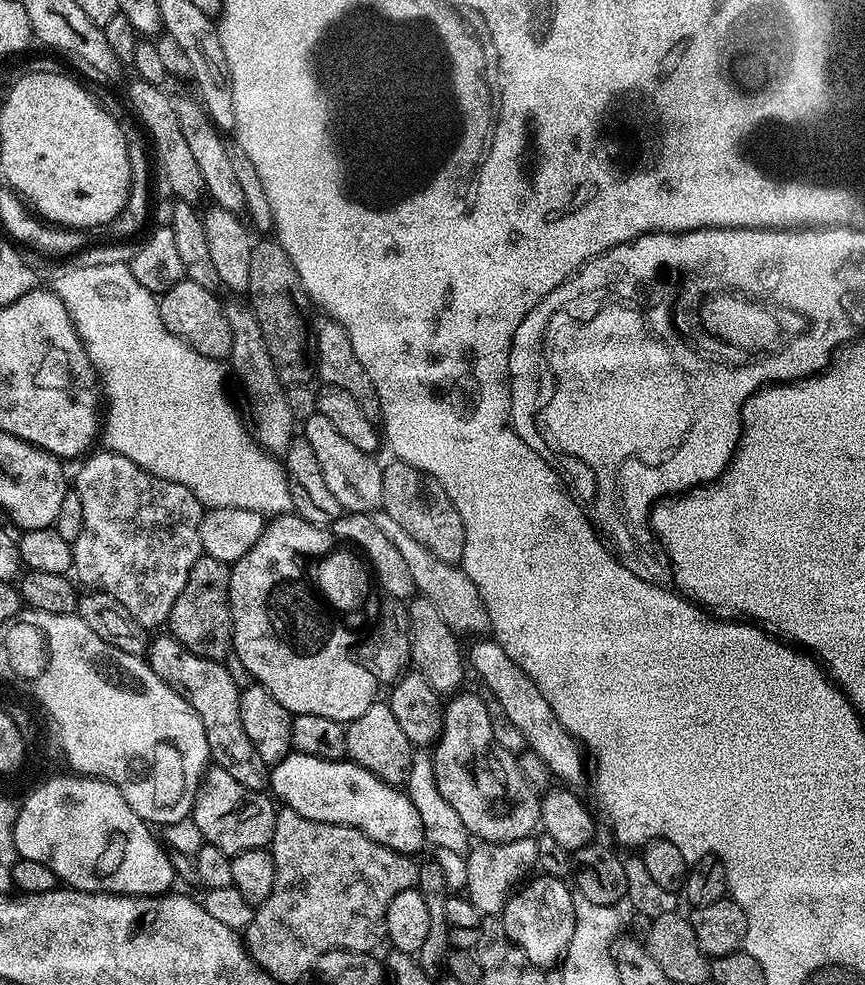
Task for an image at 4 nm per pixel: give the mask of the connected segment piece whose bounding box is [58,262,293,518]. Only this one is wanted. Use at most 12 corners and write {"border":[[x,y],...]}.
{"border":[[127,263],[58,295],[107,451],[205,509],[293,511],[225,365]]}

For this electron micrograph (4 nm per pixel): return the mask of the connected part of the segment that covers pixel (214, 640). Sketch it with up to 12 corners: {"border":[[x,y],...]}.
{"border":[[201,554],[170,610],[186,650],[233,651],[229,565]]}

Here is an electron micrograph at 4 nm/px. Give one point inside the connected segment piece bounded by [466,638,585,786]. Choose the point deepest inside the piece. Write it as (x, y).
(542, 733)

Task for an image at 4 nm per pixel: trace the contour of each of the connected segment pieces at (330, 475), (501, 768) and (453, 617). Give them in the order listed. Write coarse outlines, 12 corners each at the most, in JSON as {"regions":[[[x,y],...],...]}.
{"regions":[[[316,411],[303,421],[330,494],[345,512],[382,505],[381,461]],[[483,699],[447,701],[431,753],[477,841],[514,842],[540,796],[494,742]],[[380,510],[417,593],[457,634],[483,637],[488,611],[463,567],[434,558]]]}

